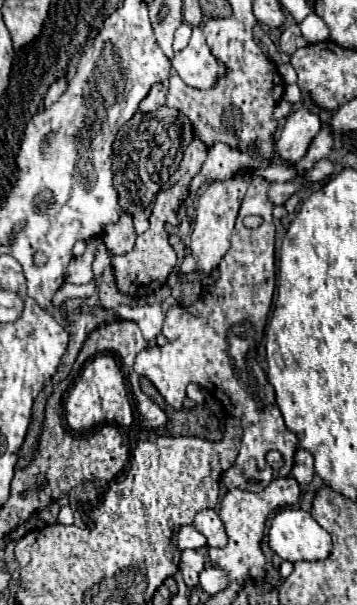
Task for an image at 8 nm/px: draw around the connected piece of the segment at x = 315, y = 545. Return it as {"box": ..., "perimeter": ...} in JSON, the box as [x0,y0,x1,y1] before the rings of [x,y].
{"box":[270,510,332,562],"perimeter":[[[280,510],[270,526],[270,548],[290,562],[316,562],[332,552],[330,534],[304,510]]]}

